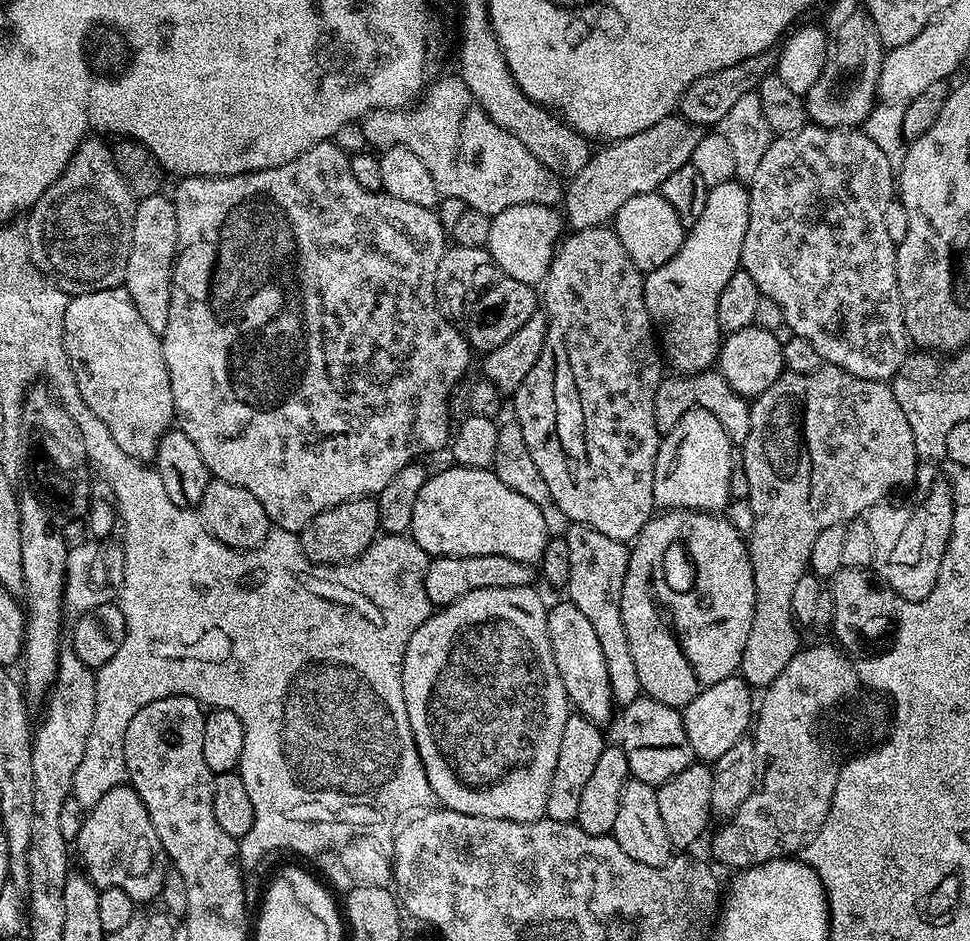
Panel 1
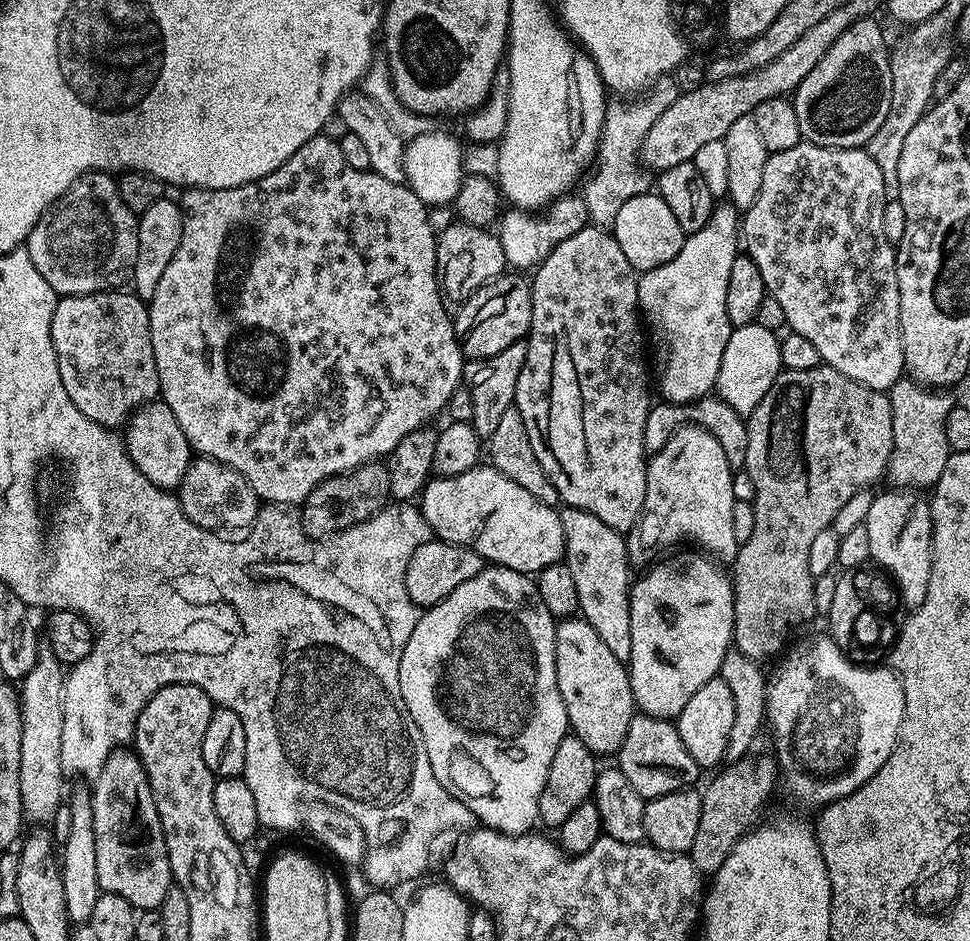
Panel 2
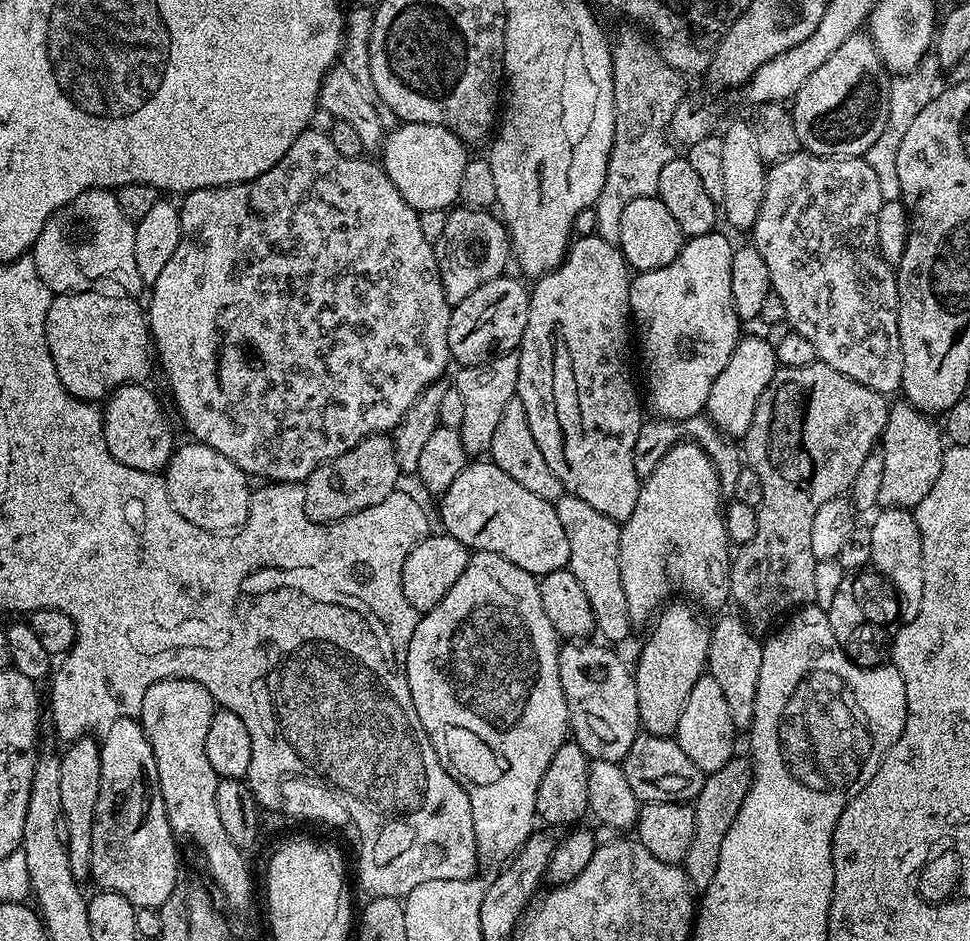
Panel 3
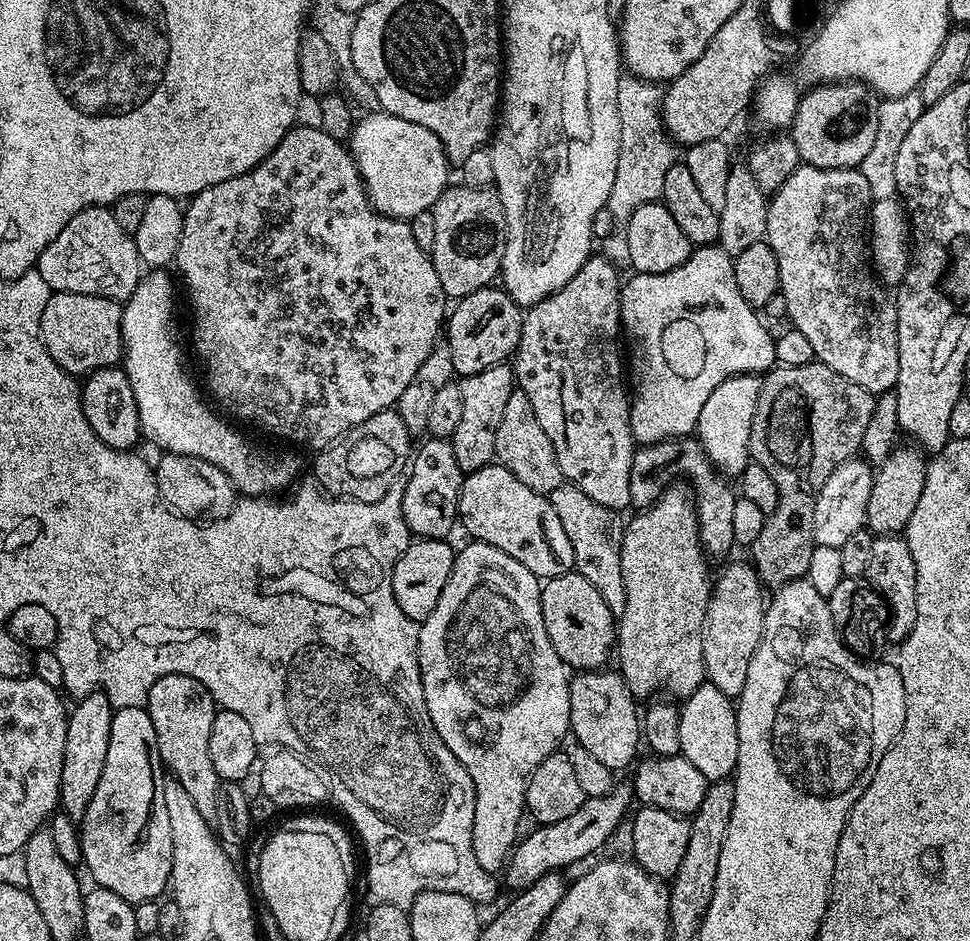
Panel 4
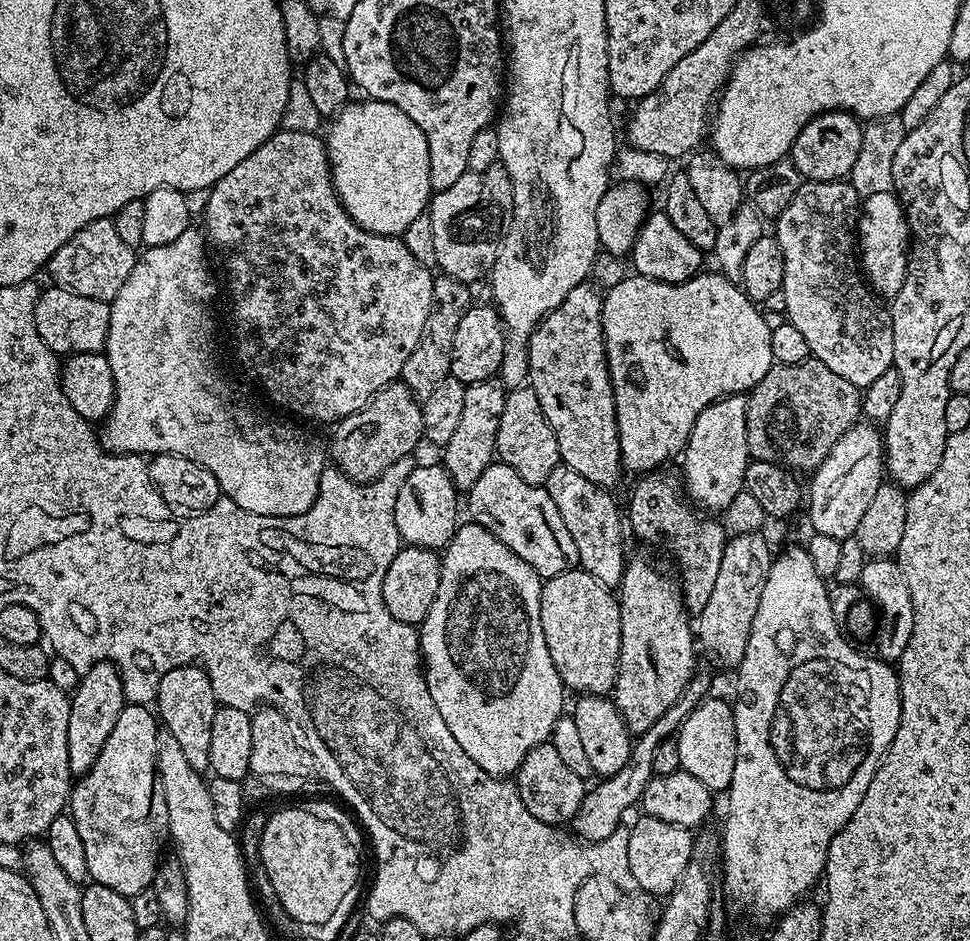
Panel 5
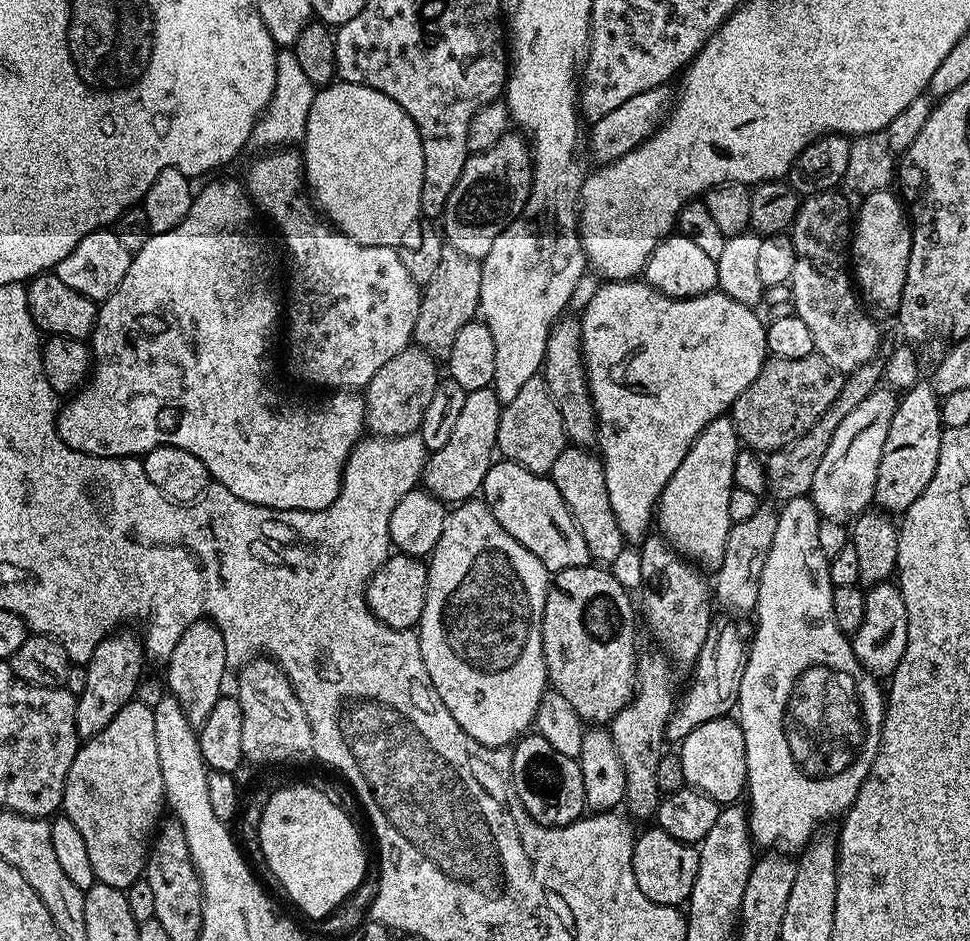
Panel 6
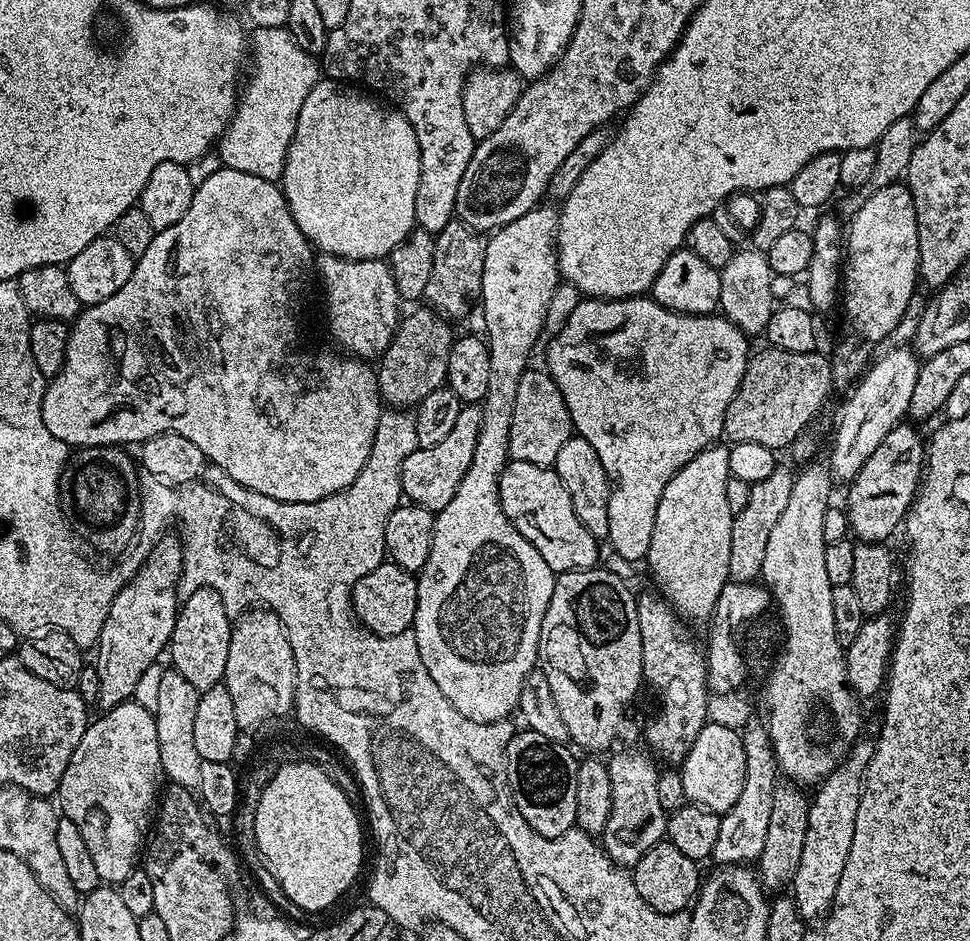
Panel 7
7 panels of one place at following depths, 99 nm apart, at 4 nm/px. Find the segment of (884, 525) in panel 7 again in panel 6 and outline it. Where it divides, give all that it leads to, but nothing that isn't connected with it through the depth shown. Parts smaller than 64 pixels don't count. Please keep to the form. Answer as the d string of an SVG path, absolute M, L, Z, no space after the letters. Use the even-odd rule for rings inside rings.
M918 382L899 397L896 413L890 422L890 434L886 434L886 446L882 446L882 462L878 462L874 497L877 509L888 514L903 514L922 490L928 488L930 478L934 478L942 431L940 401L941 397L928 382Z

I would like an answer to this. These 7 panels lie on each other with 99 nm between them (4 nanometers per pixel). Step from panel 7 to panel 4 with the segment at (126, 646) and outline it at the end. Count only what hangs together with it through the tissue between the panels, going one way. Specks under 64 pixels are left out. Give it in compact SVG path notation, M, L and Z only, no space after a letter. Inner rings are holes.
M102 691L81 696L71 705L66 726L66 750L62 758L62 782L59 807L64 808L72 822L79 822L94 798L98 778L102 778L102 766L106 766L106 750L110 746L110 722L114 711L111 702Z

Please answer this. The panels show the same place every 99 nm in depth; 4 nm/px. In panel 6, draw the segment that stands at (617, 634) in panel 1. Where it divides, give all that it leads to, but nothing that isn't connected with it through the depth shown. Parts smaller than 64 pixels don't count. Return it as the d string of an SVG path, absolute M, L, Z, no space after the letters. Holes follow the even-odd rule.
M566 446L550 473L554 486L558 486L558 494L562 494L562 502L570 510L578 530L586 542L586 550L593 561L604 566L612 563L624 552L626 541L618 530L618 518L614 518L614 506L610 506L610 494L606 490L606 474L604 462L599 455L591 456L589 449L584 446Z

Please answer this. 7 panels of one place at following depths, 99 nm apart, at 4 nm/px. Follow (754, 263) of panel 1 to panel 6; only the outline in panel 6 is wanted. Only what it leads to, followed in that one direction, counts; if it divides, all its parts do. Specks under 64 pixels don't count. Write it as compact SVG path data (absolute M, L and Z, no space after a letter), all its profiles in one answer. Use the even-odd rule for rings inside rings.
M843 191L819 192L807 197L796 212L792 222L790 235L794 242L794 274L790 281L792 286L791 307L802 322L810 330L816 347L815 355L826 358L830 366L837 368L842 374L852 373L863 363L874 359L880 349L880 328L864 313L865 305L854 287L854 276L850 271L850 245L854 235L854 208L848 205L849 197Z

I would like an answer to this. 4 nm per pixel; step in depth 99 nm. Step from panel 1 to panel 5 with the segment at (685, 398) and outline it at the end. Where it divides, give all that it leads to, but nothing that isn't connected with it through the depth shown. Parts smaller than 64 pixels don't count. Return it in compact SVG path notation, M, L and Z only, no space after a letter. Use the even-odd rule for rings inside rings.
M668 471L646 472L637 479L640 481L633 486L632 493L628 496L628 508L626 504L626 524L631 535L633 532L638 539L645 540L646 543L653 544L656 548L665 548L672 555L672 560L676 563L677 570L680 571L678 583L684 606L689 613L698 614L702 606L706 606L710 593L714 591L718 569L722 566L722 554L726 550L730 536L723 523L715 515L705 514L693 507L685 493L681 477L677 473L675 476L674 473Z

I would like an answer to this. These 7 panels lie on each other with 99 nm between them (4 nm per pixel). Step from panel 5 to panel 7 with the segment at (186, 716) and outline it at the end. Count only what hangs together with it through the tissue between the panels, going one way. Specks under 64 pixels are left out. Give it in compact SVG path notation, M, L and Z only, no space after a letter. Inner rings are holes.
M199 588L183 597L174 622L174 634L166 652L169 657L172 655L171 667L174 671L182 674L182 678L186 678L186 682L190 682L197 692L202 693L223 681L233 623L226 606L222 606L218 590Z

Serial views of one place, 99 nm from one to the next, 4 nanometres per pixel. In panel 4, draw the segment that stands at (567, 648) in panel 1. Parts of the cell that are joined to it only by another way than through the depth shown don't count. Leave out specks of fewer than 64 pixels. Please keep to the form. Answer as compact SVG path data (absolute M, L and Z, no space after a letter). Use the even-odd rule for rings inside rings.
M580 670L571 677L568 686L570 732L575 743L586 746L586 750L590 750L590 754L594 754L602 766L619 770L637 759L636 747L642 744L642 716L638 708L636 712L637 697L626 686L624 677L619 671L608 671Z

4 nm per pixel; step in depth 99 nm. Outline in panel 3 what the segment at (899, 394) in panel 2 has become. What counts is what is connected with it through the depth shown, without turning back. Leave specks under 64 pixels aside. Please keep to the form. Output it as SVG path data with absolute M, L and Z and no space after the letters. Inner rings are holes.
M897 399L888 410L888 421L884 427L884 434L880 438L879 447L882 449L882 486L878 490L878 505L885 508L906 508L915 509L917 504L934 490L934 482L938 482L938 470L942 470L942 457L946 451L946 440L941 429L931 424L929 417L918 411L915 406L907 400Z

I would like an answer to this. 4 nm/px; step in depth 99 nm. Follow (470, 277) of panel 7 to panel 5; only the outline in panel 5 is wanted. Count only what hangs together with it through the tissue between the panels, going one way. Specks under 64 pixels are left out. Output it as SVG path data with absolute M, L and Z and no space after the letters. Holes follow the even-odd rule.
M443 274L433 279L430 317L427 318L422 338L414 348L414 353L406 358L401 376L401 381L415 393L417 399L429 397L434 387L438 386L444 377L451 375L450 360L453 358L454 335L459 323L462 322L463 314L472 306L470 291L472 290L469 285L460 280L452 280Z

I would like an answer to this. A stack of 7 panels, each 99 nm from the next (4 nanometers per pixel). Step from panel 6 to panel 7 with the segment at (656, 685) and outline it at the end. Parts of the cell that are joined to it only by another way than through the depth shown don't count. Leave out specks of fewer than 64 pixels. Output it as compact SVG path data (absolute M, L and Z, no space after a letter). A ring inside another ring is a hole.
M647 751L616 752L607 757L612 801L610 802L610 818L606 818L606 826L602 833L604 853L616 863L616 867L625 870L635 868L636 864L655 844L665 839L668 831L668 813L662 810L658 802L658 778L661 769L657 761Z

